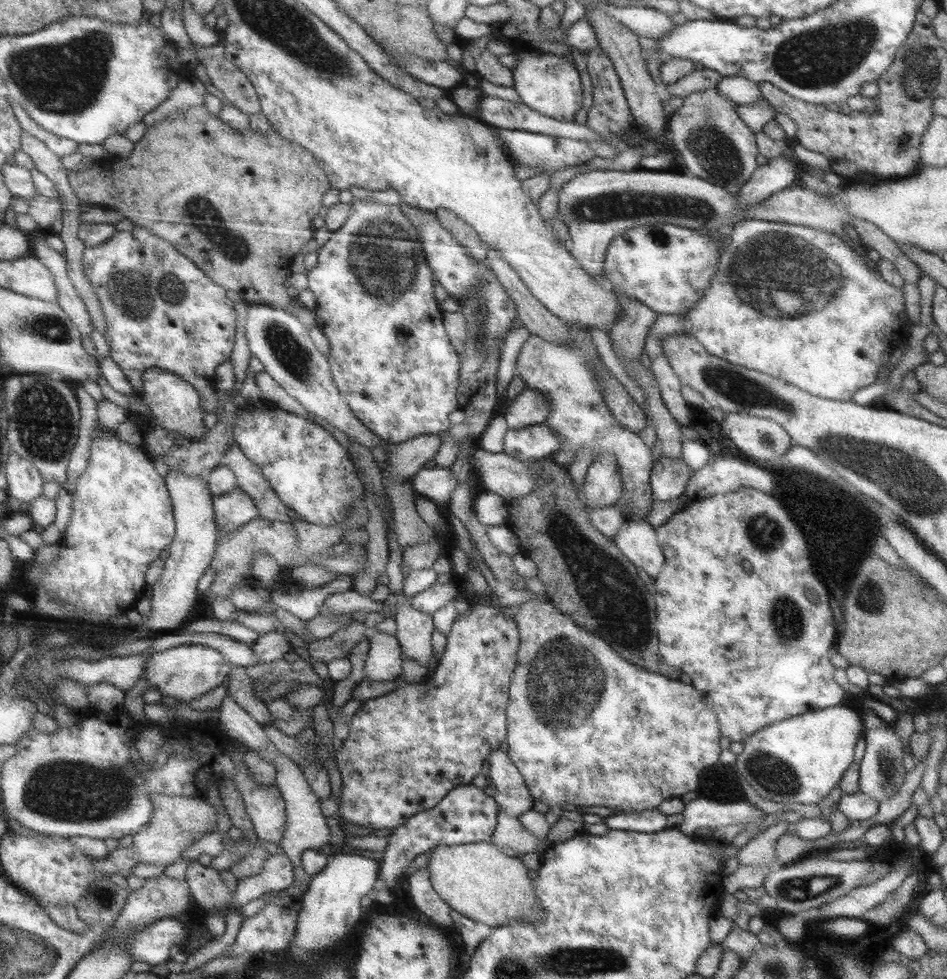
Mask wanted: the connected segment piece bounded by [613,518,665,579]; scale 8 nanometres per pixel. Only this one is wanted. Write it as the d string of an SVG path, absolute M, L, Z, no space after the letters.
M629 518L613 542L632 564L645 570L653 579L662 573L665 563L663 548L648 521L634 522Z

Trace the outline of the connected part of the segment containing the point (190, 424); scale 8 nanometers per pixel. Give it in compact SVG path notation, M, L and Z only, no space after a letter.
M158 367L146 369L143 372L143 381L142 393L137 396L152 414L152 419L147 420L148 427L164 428L190 439L204 438L208 434L203 422L206 411L202 408L202 396L199 396L198 389L191 387L186 380L173 372Z

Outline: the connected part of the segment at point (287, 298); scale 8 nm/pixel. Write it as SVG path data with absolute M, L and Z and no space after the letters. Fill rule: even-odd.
M205 105L194 106L192 108L183 108L180 112L175 112L173 116L167 116L159 120L154 126L147 127L147 131L140 141L135 143L135 147L130 156L126 159L114 157L107 160L93 161L93 165L79 169L78 171L68 171L70 188L74 196L84 203L92 203L94 208L103 208L111 212L121 212L126 219L130 219L134 224L149 228L155 235L162 240L166 240L172 246L176 247L182 254L190 257L194 264L201 268L216 284L223 286L227 291L233 290L241 294L242 299L249 304L265 304L274 308L282 308L290 314L297 315L300 322L308 328L318 326L316 313L308 310L306 306L299 304L297 299L290 296L286 291L287 278L293 273L291 270L292 258L295 254L304 253L309 249L315 238L315 227L312 224L312 218L319 214L322 208L322 198L332 188L327 174L316 162L314 155L305 148L298 146L282 138L276 130L270 130L266 133L254 131L252 129L246 132L240 132L230 125L222 122L219 116L214 116L208 112ZM172 132L180 134L184 140L192 140L196 146L184 146L184 144L172 144Z

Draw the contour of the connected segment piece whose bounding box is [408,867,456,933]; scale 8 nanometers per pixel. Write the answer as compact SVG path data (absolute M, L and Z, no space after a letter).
M426 867L420 868L420 870L416 870L416 872L412 872L408 876L408 888L410 890L410 898L414 902L414 908L422 910L424 915L440 928L453 933L456 932L450 917L452 909L432 888L430 872L426 870Z

